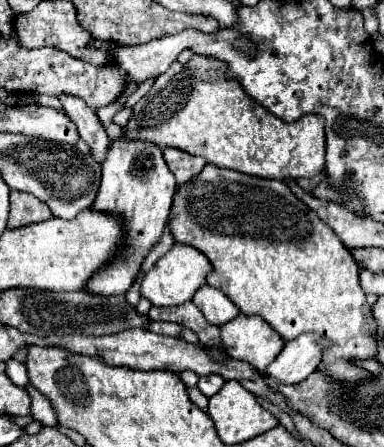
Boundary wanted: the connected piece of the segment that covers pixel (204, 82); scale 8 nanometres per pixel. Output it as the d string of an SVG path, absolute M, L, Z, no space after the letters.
M194 55L188 65L180 65L178 61L160 75L150 91L132 107L130 121L122 127L122 137L134 141L150 141L164 147L176 147L190 155L200 155L208 163L218 167L234 169L240 173L270 177L270 179L300 179L324 171L326 163L326 135L324 135L324 119L320 115L302 115L294 123L286 123L276 115L270 115L262 105L254 103L240 87L240 83L226 79L226 65L222 61Z

